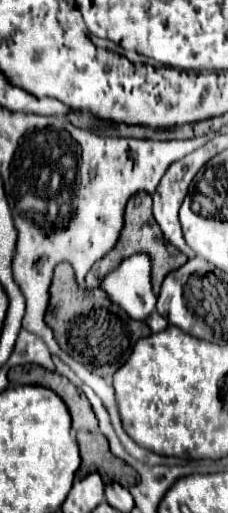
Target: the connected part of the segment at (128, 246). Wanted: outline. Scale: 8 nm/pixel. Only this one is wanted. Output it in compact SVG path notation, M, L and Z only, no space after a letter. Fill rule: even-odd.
M136 192L128 204L126 204L126 210L124 210L124 230L120 234L120 240L116 244L116 254L120 258L126 258L126 256L132 256L136 252L148 252L154 260L154 270L152 270L152 282L156 288L160 288L164 276L172 270L176 270L180 264L186 262L186 256L182 252L178 252L174 246L170 246L166 240L164 240L164 234L160 230L160 226L156 224L154 216L152 216L152 198L150 194L146 192Z

